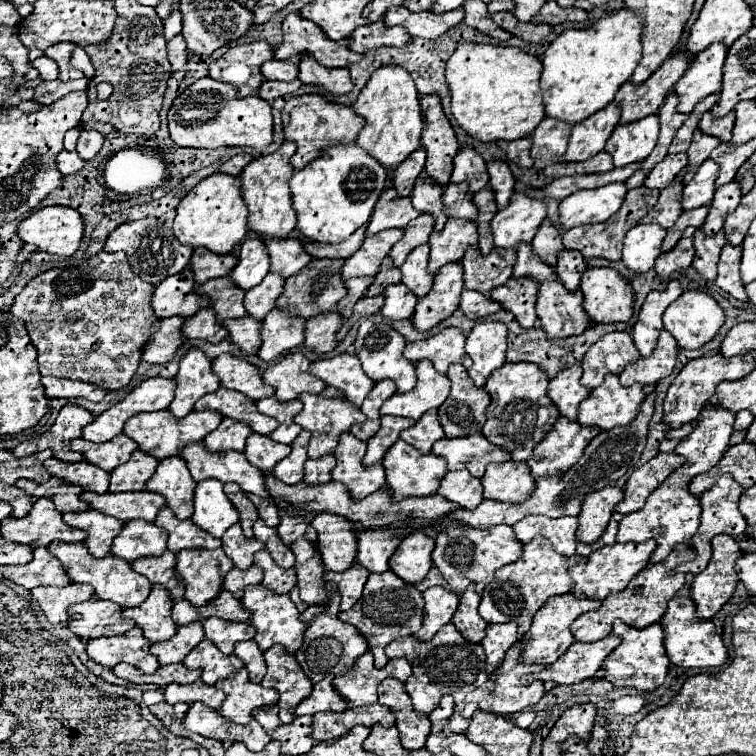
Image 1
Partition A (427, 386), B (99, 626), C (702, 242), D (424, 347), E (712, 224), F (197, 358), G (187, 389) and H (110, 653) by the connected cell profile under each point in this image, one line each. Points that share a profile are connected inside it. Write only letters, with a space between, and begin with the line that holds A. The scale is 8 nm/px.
A
B
C
D
E
F G
H

